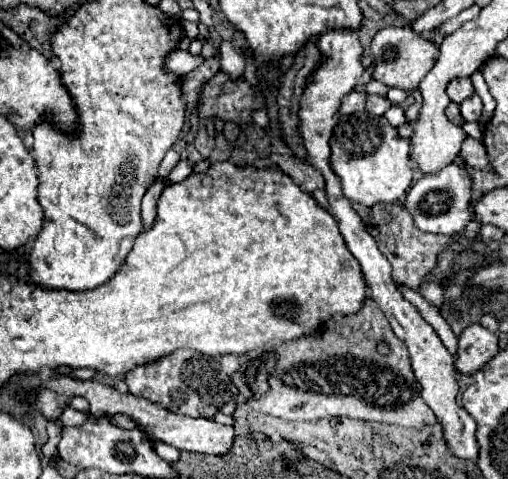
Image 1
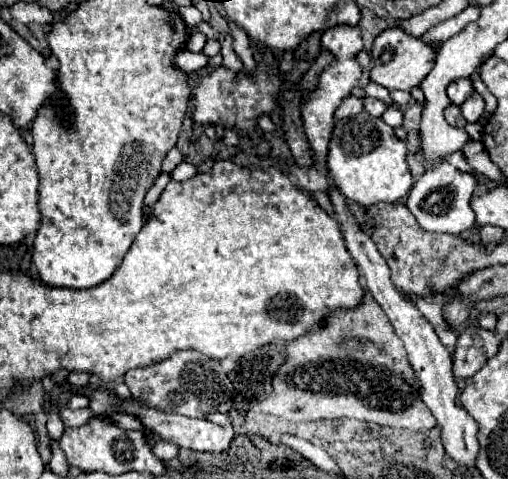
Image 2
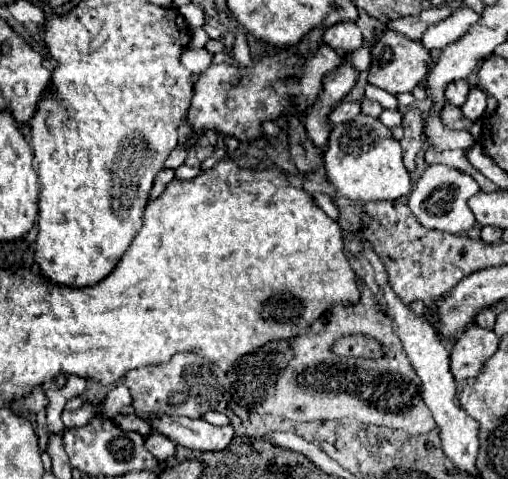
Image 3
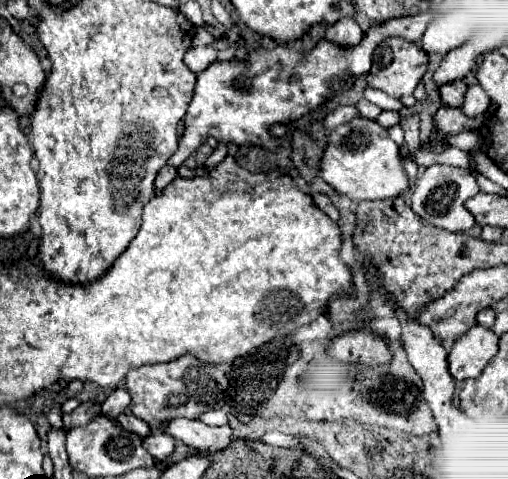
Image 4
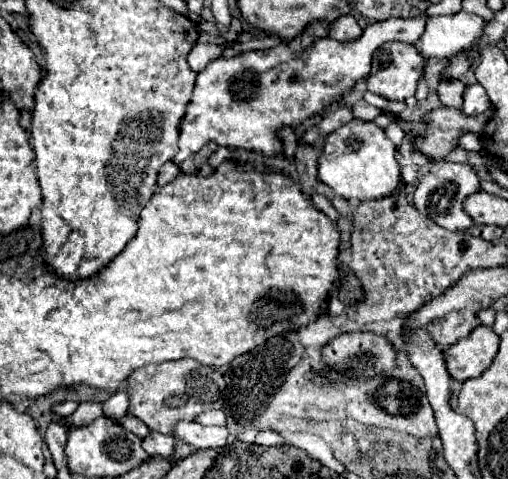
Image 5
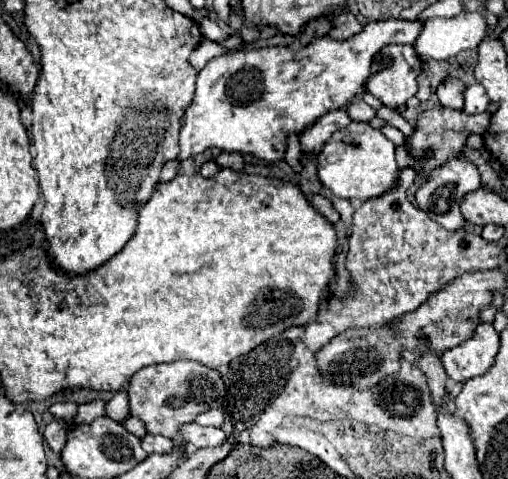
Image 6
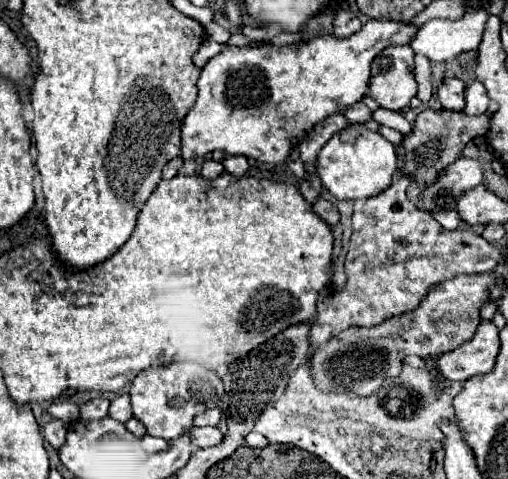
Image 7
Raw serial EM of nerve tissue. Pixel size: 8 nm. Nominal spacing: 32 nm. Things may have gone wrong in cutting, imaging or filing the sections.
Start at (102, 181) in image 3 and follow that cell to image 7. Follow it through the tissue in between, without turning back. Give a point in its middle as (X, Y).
(117, 73)

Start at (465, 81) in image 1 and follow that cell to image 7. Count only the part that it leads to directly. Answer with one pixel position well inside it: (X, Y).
(452, 92)

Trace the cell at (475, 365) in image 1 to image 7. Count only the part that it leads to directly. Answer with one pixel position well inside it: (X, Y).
(477, 357)

